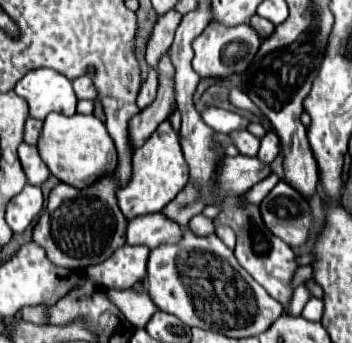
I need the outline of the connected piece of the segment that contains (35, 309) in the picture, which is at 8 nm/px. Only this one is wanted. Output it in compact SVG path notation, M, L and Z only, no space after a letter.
M40 304L40 306L26 306L26 308L22 308L18 312L18 316L22 320L26 320L26 322L32 322L32 324L38 324L38 326L46 326L48 324L46 322L48 320L46 310L48 310L48 306L44 306L44 304Z

